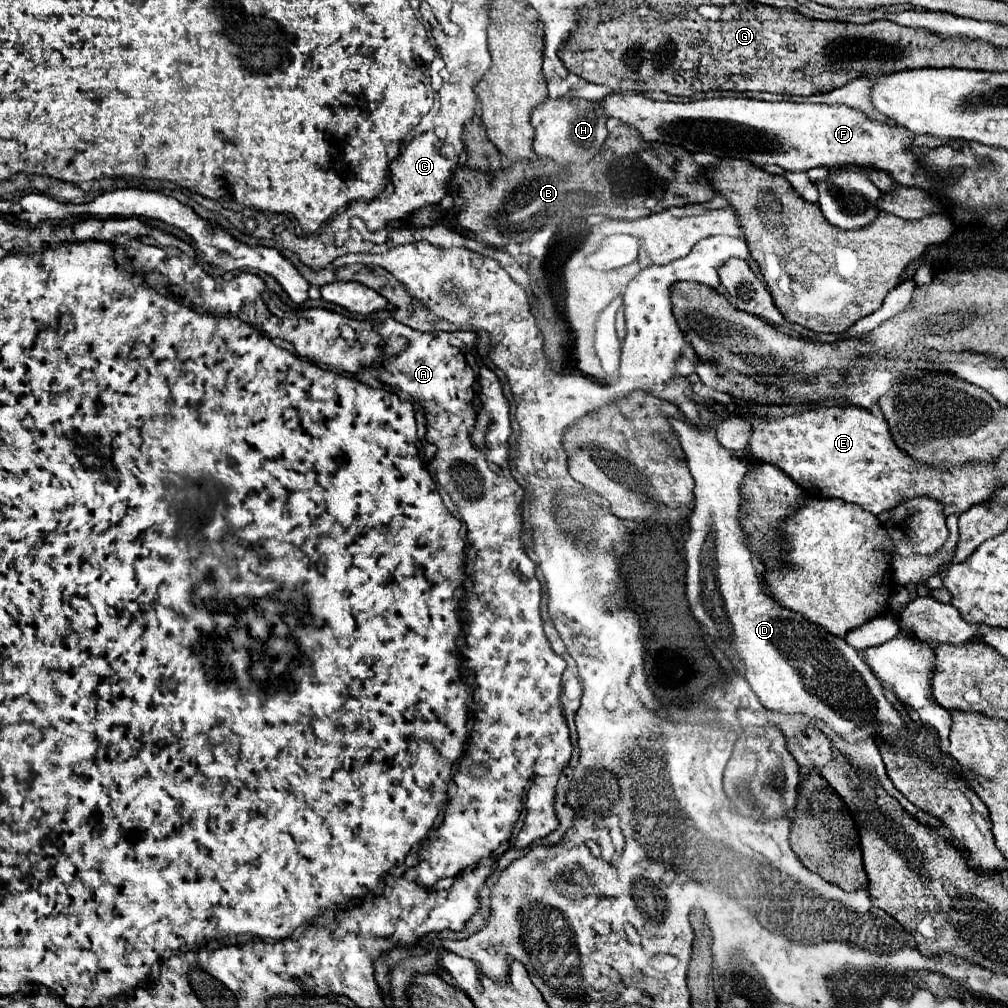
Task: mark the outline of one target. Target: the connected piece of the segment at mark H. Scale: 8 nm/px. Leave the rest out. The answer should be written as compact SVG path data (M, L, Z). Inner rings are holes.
M546 97L540 105L536 105L532 109L532 127L536 131L534 135L534 153L538 157L550 157L558 163L586 163L590 161L602 147L602 143L606 141L606 121L608 117L604 115L600 103L596 101L588 101L588 99L574 99L574 97L560 97L560 99L550 99Z

